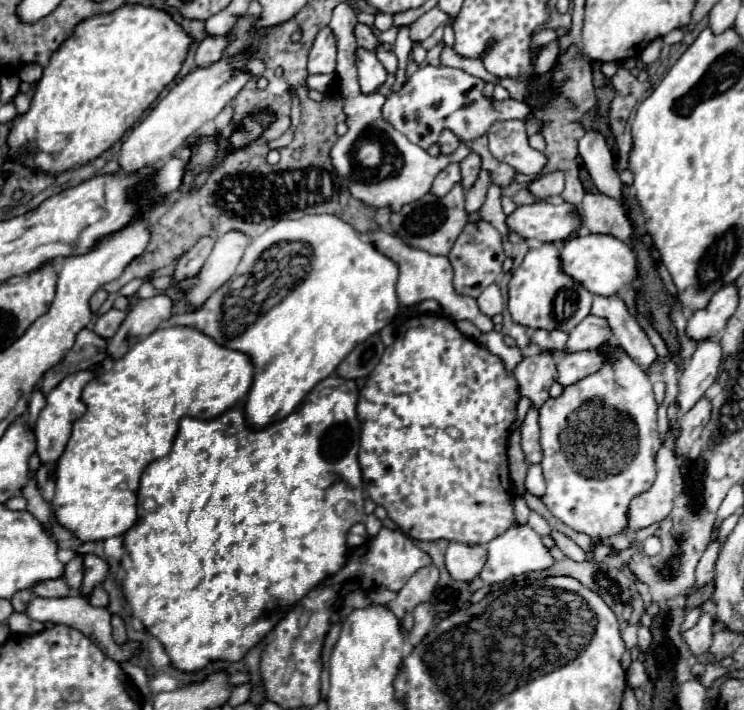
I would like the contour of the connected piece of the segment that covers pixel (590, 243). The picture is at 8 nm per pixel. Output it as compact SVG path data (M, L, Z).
M586 234L568 238L560 250L560 260L564 274L598 296L614 296L622 286L632 284L632 280L636 278L636 254L632 252L632 246L608 234Z

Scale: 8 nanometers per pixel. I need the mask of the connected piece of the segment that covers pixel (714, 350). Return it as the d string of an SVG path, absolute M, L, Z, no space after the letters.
M704 340L698 344L688 366L684 366L678 376L676 410L680 414L688 412L706 394L710 384L720 374L720 362L722 362L722 350L718 342Z

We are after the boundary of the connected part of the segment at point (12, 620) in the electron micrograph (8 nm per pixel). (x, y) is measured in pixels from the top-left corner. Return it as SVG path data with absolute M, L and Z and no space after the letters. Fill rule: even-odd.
M14 612L8 618L8 626L16 634L38 634L38 632L42 632L46 628L42 622L36 622L36 620L32 620L32 618L24 616L24 614L18 614L18 612Z

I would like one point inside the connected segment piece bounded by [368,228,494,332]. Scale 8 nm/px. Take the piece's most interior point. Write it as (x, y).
(422, 275)

